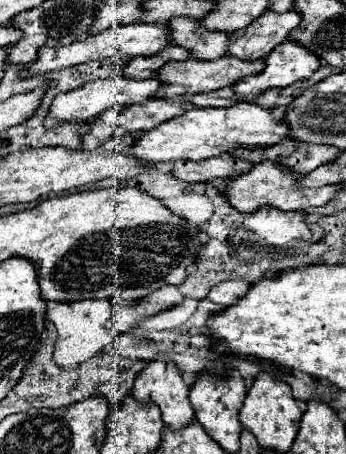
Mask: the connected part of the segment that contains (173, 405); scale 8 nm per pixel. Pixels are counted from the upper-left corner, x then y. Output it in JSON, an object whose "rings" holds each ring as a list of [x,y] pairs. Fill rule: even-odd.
{"rings":[[[159,356],[157,360],[149,362],[149,366],[137,376],[135,386],[131,390],[131,396],[135,400],[143,402],[143,404],[149,404],[149,402],[157,404],[159,410],[161,410],[161,418],[163,418],[165,426],[171,428],[171,430],[181,430],[181,428],[189,426],[193,416],[195,416],[191,404],[189,404],[189,398],[187,398],[189,396],[189,388],[185,386],[177,366],[167,356]]]}

